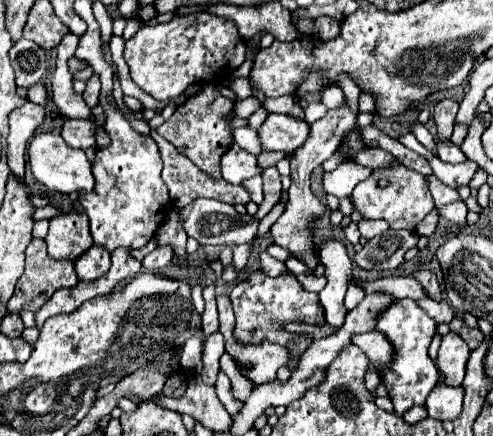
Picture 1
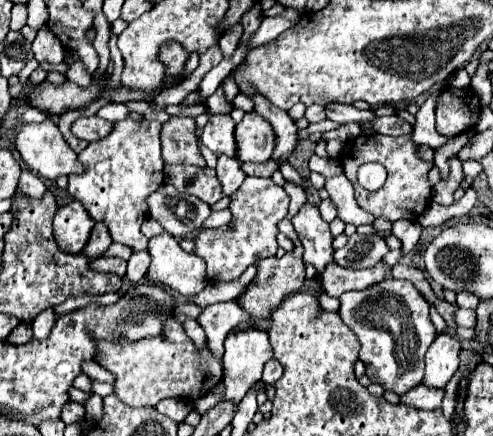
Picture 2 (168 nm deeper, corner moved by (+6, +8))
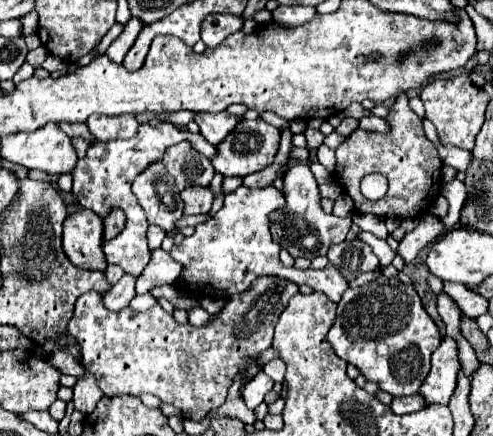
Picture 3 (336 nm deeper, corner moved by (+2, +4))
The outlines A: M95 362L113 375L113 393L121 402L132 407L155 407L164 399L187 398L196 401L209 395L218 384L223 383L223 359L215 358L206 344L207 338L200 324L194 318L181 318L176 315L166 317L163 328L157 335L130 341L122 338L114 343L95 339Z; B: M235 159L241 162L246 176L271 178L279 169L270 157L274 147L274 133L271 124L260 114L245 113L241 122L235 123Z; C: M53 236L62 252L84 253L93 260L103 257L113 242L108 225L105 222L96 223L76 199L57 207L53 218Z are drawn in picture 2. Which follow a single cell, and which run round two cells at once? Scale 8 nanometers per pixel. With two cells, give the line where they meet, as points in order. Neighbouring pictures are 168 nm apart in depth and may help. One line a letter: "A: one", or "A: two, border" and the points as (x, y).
A: two, border (182, 320), (183, 329), (192, 341), (197, 346), (205, 345)
B: two, border (269, 159), (263, 162), (241, 163)
C: two, border (97, 223), (91, 229), (87, 242), (83, 247), (83, 252)

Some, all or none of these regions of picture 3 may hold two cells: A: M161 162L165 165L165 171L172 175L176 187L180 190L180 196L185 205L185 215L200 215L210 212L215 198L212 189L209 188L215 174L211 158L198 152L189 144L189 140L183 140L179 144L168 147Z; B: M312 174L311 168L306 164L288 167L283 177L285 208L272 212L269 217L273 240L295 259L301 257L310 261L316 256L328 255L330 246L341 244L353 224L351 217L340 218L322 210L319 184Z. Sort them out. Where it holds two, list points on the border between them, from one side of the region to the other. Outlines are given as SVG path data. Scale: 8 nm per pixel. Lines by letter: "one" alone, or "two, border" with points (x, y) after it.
A: two, border (208, 187), (189, 186), (184, 187), (180, 191)
B: one

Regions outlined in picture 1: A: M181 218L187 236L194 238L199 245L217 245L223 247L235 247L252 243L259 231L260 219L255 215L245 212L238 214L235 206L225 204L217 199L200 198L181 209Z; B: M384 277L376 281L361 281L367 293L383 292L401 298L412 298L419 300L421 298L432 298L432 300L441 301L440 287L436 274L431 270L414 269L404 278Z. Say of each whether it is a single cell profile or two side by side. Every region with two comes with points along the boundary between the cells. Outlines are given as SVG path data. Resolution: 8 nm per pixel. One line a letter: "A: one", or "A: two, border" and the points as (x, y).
A: one
B: two, border (411, 272), (421, 284), (429, 296)

